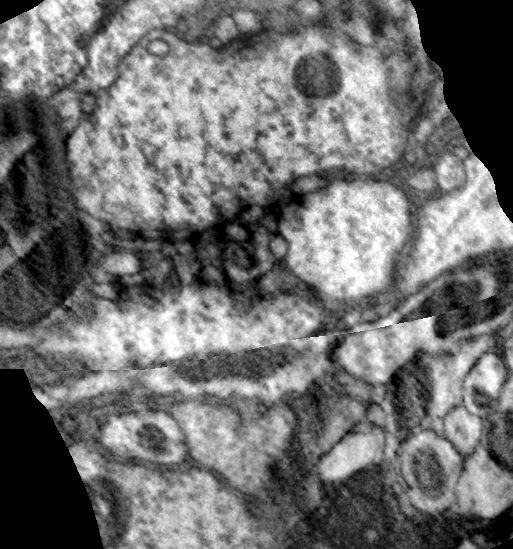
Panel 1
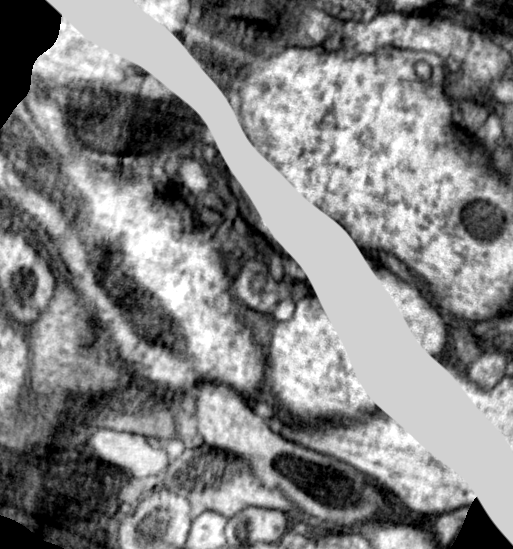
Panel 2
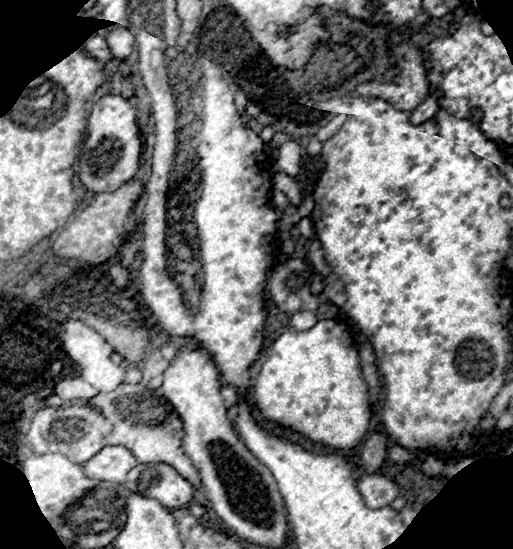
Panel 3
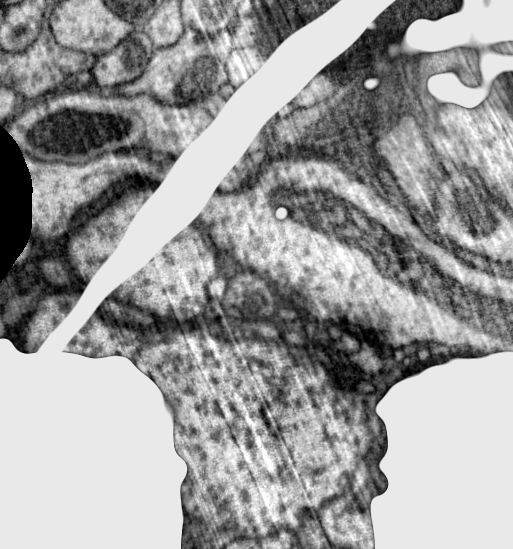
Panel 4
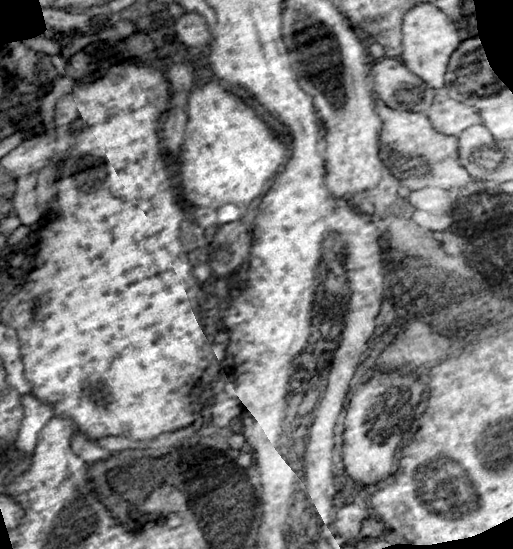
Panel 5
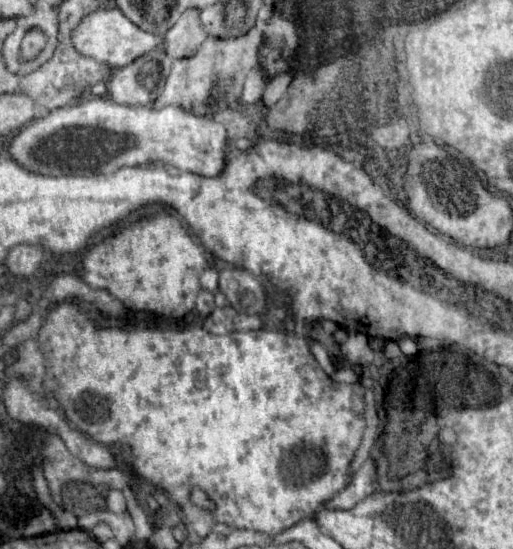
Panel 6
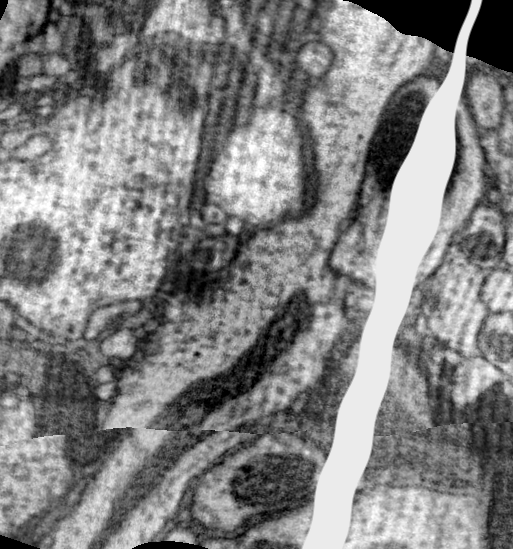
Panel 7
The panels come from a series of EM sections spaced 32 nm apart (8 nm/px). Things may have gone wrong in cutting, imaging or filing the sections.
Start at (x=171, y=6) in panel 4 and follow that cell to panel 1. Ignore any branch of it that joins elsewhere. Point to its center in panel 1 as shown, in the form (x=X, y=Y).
(x=463, y=430)

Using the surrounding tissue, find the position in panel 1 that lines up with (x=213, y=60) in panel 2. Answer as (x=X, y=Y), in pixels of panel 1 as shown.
(x=36, y=213)

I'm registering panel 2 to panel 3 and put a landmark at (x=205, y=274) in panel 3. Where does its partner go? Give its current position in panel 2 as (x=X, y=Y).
(x=180, y=322)

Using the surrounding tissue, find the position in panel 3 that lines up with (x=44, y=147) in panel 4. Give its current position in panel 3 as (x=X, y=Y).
(x=276, y=510)

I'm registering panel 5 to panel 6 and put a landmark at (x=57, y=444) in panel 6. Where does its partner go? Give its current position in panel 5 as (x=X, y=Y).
(x=44, y=153)

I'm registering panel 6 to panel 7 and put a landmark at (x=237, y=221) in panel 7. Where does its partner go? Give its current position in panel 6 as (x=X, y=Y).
(x=204, y=278)

